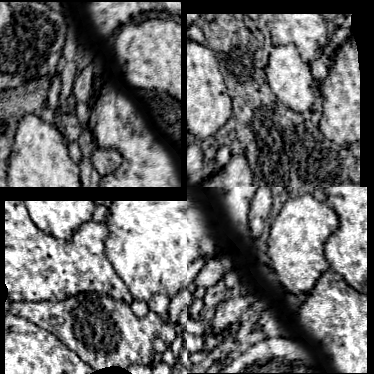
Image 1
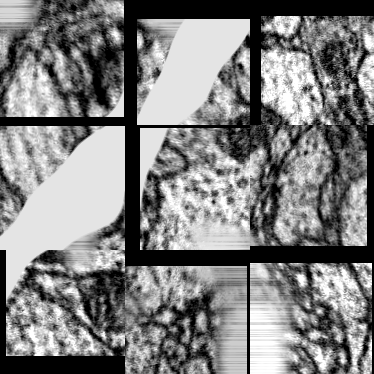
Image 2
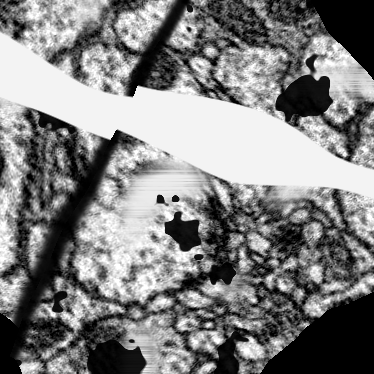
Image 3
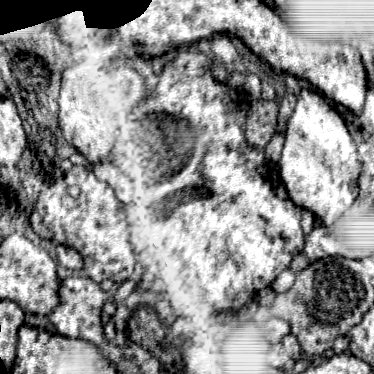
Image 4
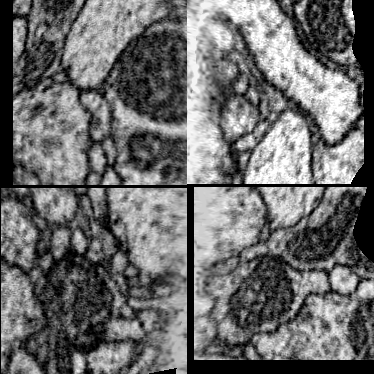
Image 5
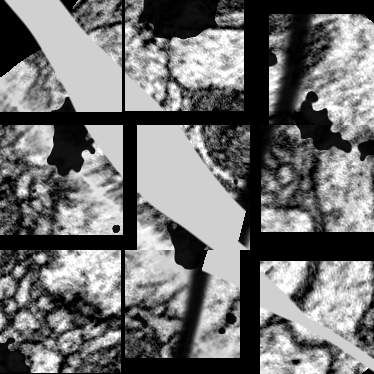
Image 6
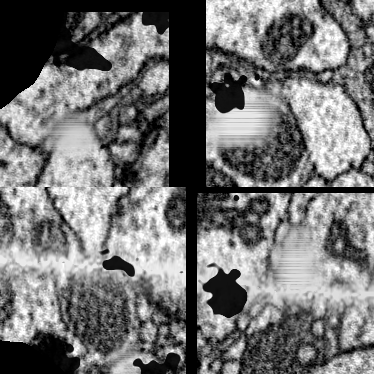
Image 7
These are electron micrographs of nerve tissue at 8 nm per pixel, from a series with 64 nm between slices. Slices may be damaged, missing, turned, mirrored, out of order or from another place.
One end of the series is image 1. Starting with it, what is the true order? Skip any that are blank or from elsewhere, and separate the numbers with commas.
1, 2, 3, 4, 5, 6, 7

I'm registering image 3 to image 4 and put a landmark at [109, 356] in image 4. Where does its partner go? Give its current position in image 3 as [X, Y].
[331, 222]

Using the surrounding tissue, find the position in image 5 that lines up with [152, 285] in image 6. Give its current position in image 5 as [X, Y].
[241, 229]

